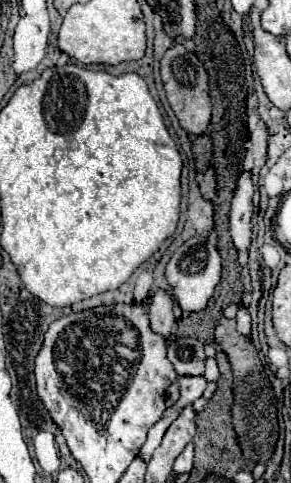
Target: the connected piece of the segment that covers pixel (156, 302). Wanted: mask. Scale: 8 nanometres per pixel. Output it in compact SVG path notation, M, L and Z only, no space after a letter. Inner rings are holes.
M157 290L151 298L151 306L149 306L149 322L151 328L165 336L167 340L171 340L173 328L175 328L175 316L173 316L173 298L169 292L165 290Z

